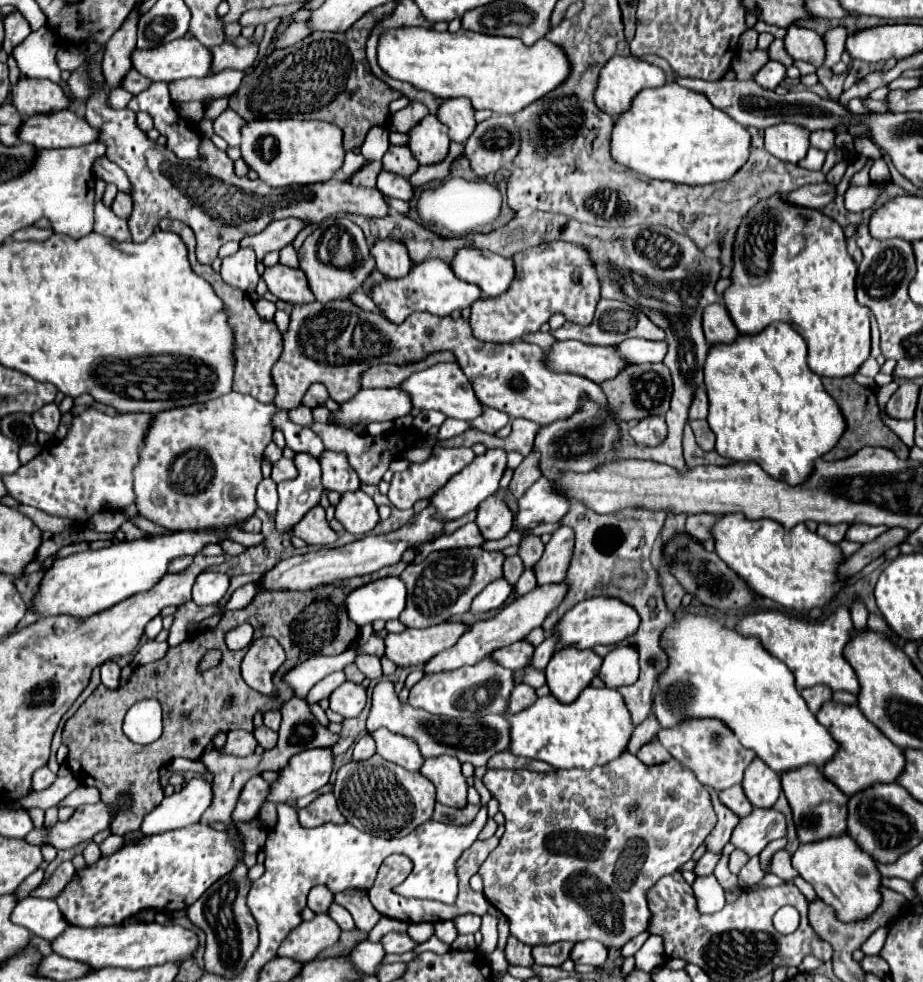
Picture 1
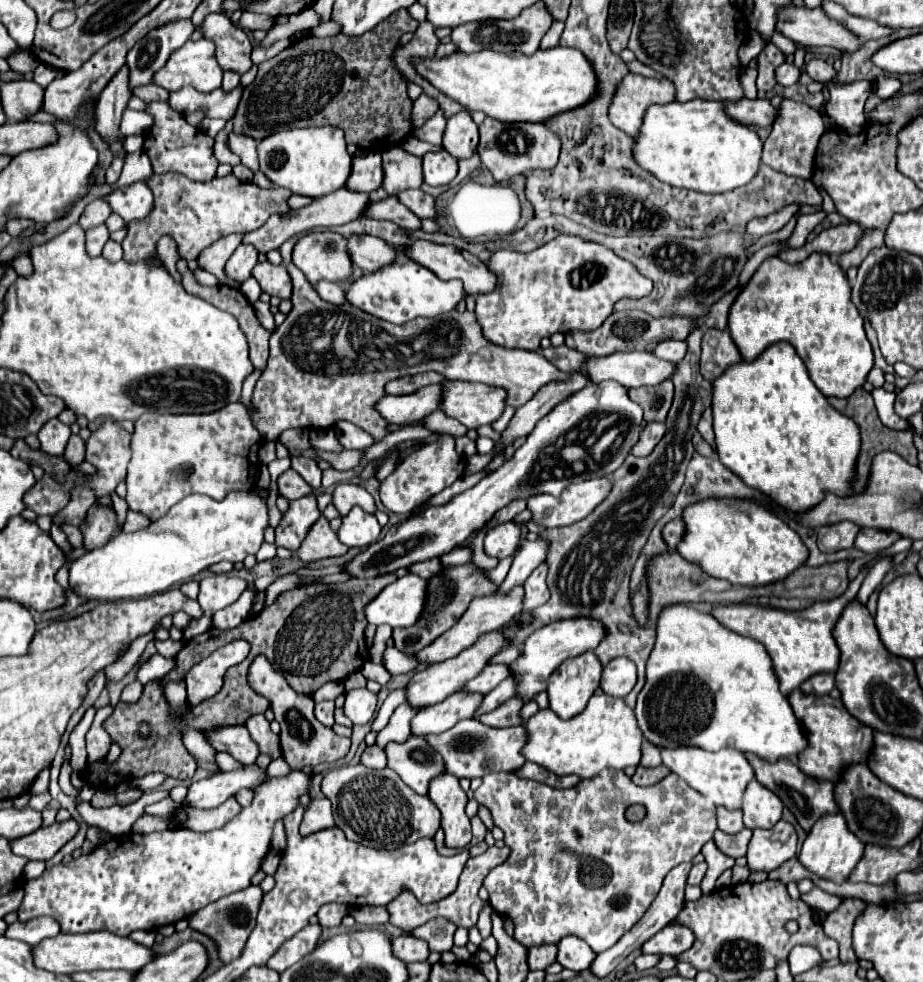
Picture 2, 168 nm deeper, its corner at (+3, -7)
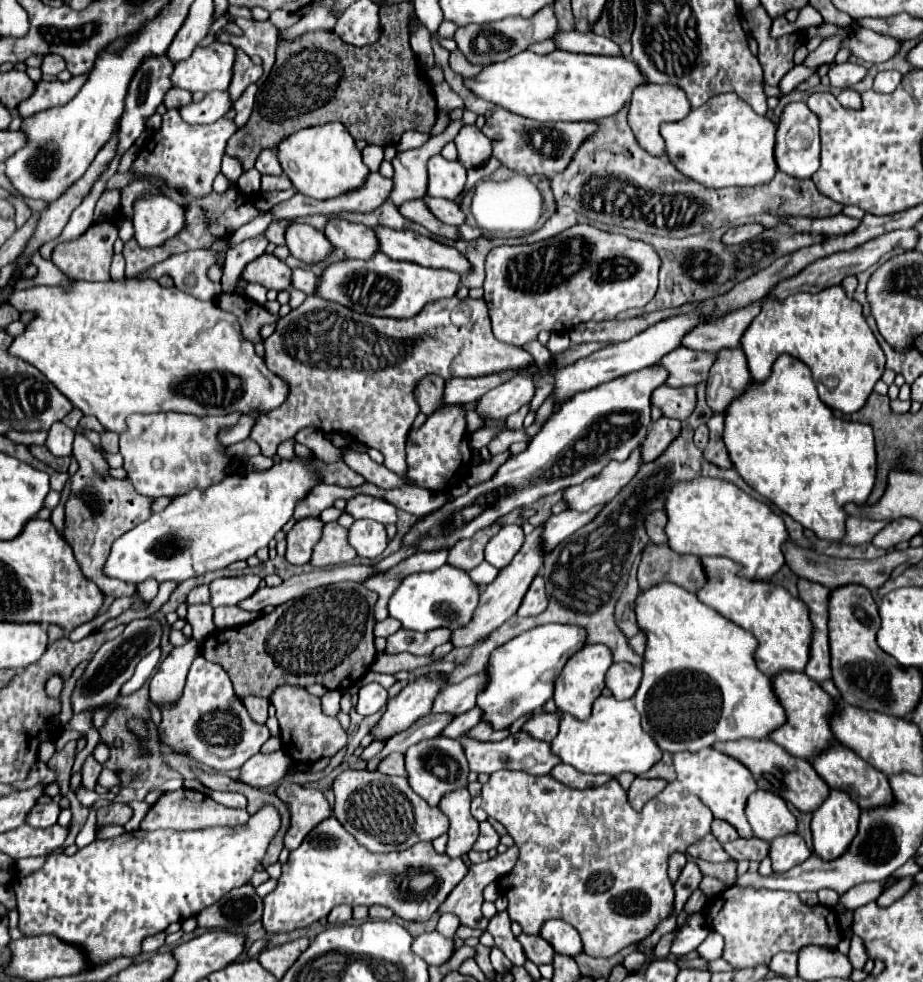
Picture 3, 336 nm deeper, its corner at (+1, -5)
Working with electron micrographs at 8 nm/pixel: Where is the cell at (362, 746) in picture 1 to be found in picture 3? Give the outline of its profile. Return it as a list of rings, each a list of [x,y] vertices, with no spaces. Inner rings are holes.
[[[391,754],[387,760],[381,762],[379,772],[387,774],[387,776],[403,776],[403,778],[407,778],[405,756],[403,756],[403,754]]]

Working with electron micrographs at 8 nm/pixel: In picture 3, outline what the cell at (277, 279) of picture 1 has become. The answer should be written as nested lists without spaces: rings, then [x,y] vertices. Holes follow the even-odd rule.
[[[261,254],[259,258],[251,260],[243,268],[241,276],[245,282],[257,282],[277,292],[287,290],[291,286],[291,268],[273,254]]]

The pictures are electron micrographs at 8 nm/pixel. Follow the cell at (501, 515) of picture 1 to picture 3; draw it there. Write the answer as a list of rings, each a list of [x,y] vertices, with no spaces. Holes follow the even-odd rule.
[[[515,524],[503,526],[489,540],[489,544],[485,548],[485,560],[489,564],[493,564],[497,570],[505,568],[513,560],[513,556],[519,552],[519,548],[523,546],[523,540],[525,540],[525,536],[523,536],[521,526],[515,526]]]

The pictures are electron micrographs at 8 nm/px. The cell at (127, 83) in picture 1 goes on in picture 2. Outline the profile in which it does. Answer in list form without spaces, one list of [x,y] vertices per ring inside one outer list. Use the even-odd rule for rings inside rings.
[[[145,84],[141,88],[133,88],[133,96],[141,98],[143,102],[153,102],[153,100],[167,100],[169,92],[165,92],[165,88],[161,88],[161,86]]]

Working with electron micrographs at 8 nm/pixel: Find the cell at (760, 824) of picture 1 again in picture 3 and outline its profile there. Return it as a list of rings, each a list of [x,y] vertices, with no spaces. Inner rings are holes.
[[[789,834],[787,838],[777,838],[775,842],[771,842],[769,858],[773,862],[775,872],[787,872],[793,866],[801,864],[803,860],[807,860],[809,856],[811,850],[807,848],[799,834]]]

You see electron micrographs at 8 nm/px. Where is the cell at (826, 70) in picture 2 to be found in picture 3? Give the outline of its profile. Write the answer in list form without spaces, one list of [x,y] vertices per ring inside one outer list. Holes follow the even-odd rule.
[[[845,62],[845,64],[833,64],[829,68],[831,86],[837,86],[837,88],[851,88],[853,84],[861,82],[865,76],[867,76],[867,68],[863,64]]]

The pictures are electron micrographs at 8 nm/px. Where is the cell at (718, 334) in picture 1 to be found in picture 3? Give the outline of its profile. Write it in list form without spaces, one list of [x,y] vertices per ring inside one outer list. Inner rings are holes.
[[[739,348],[717,352],[717,362],[707,380],[707,404],[713,414],[725,414],[729,404],[747,390],[749,382],[747,360]]]

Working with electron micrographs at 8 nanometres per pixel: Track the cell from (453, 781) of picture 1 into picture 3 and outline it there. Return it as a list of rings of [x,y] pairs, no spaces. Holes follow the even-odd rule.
[[[457,790],[455,794],[445,794],[439,810],[449,818],[449,844],[447,854],[451,858],[461,858],[469,854],[477,836],[479,836],[479,822],[469,812],[471,796],[467,790]]]

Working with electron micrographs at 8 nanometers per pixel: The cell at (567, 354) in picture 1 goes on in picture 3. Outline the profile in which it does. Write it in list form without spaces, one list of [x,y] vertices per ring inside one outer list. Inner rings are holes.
[[[681,346],[679,350],[673,350],[673,354],[667,354],[663,358],[663,366],[671,370],[671,378],[667,378],[667,384],[671,386],[697,386],[699,382],[707,382],[709,368],[717,356],[713,352],[697,352],[691,348]]]

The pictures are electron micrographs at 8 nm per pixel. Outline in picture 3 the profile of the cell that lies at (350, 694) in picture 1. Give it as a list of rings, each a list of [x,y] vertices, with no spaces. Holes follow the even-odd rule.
[[[369,682],[365,686],[361,686],[359,690],[359,702],[357,702],[357,712],[361,716],[371,716],[375,712],[379,712],[389,700],[387,690],[377,684],[377,682]]]

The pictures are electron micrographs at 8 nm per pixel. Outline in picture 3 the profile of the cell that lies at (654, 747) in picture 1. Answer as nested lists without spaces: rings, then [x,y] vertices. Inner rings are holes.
[[[635,778],[631,788],[627,790],[627,798],[629,804],[635,806],[635,810],[641,810],[651,798],[655,798],[663,788],[667,786],[667,782],[663,780],[645,780],[645,778]]]

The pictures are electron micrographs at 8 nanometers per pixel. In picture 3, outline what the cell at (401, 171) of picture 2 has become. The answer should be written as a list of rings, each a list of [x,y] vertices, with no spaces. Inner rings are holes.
[[[465,109],[461,120],[453,120],[443,134],[429,138],[419,148],[399,152],[391,160],[391,164],[395,168],[395,176],[393,176],[395,190],[391,190],[391,200],[395,202],[395,206],[401,206],[403,202],[409,202],[409,200],[419,200],[427,194],[427,162],[429,162],[429,158],[439,154],[441,148],[457,136],[461,126],[474,124],[477,117],[477,114]]]

